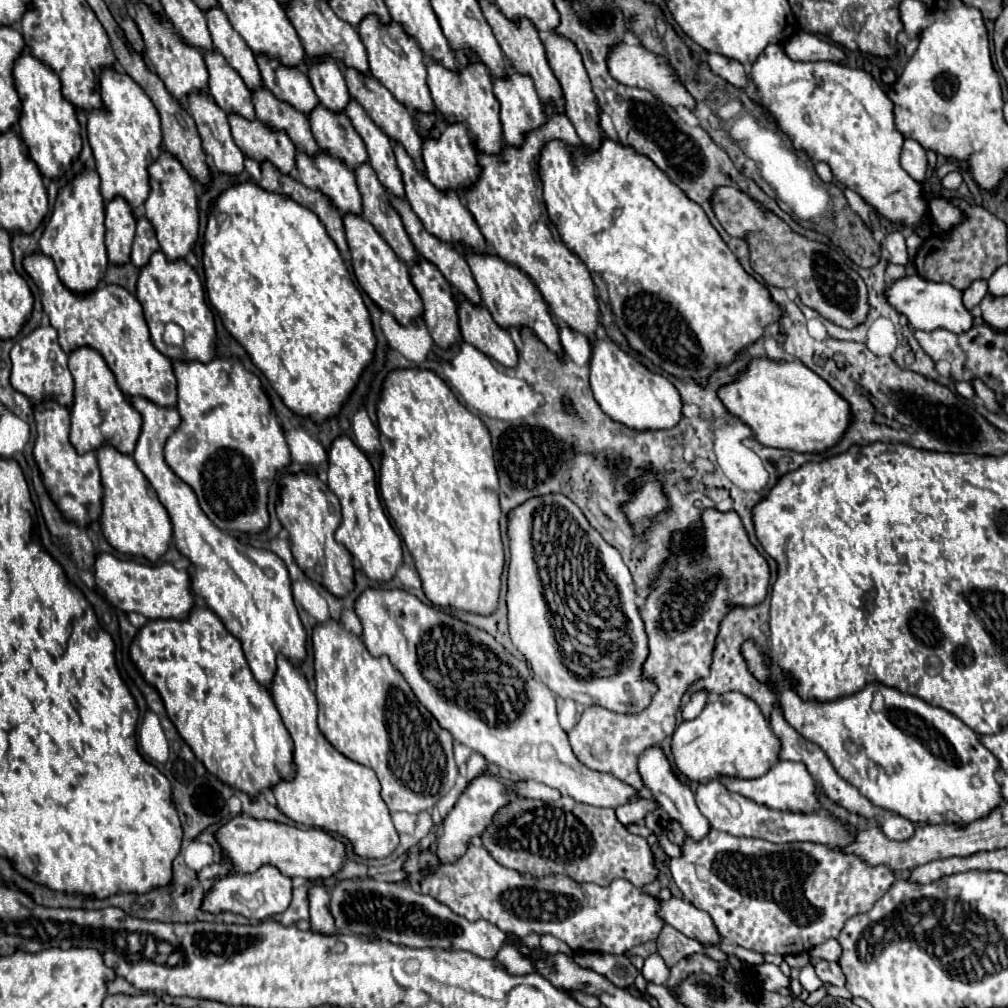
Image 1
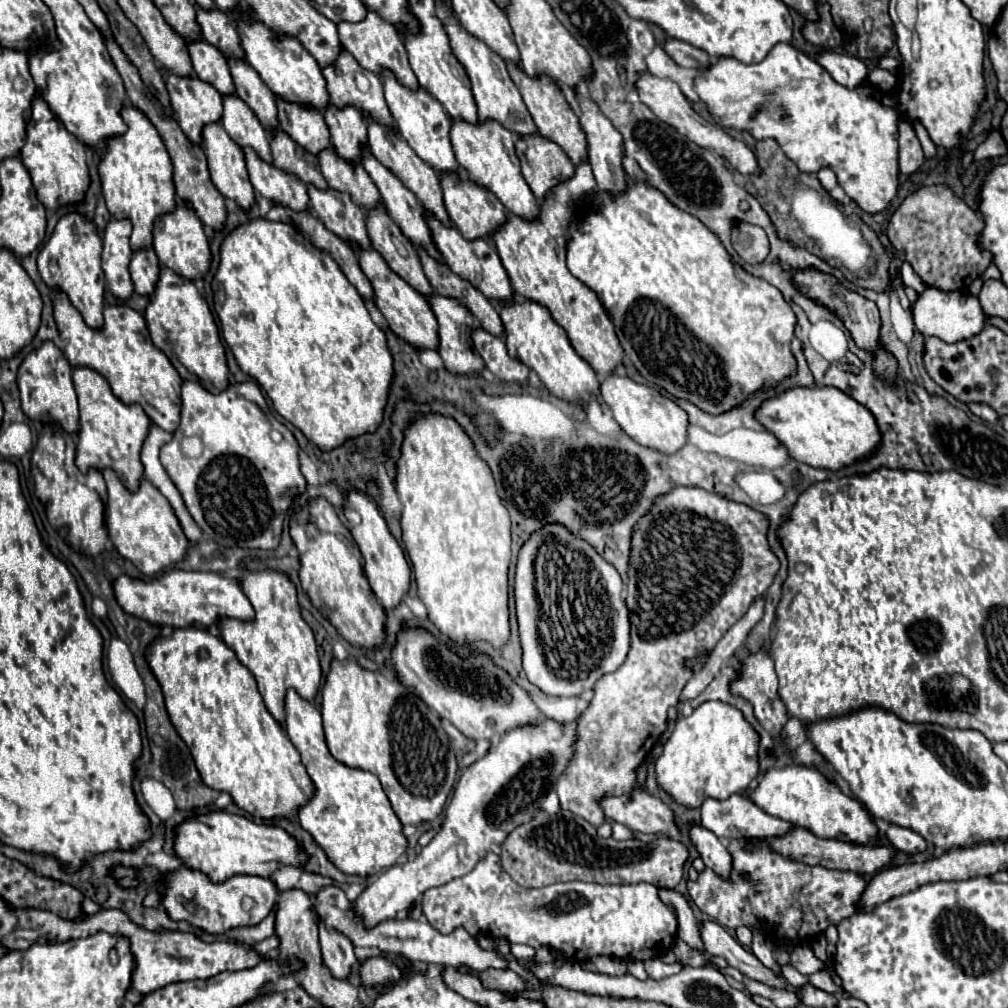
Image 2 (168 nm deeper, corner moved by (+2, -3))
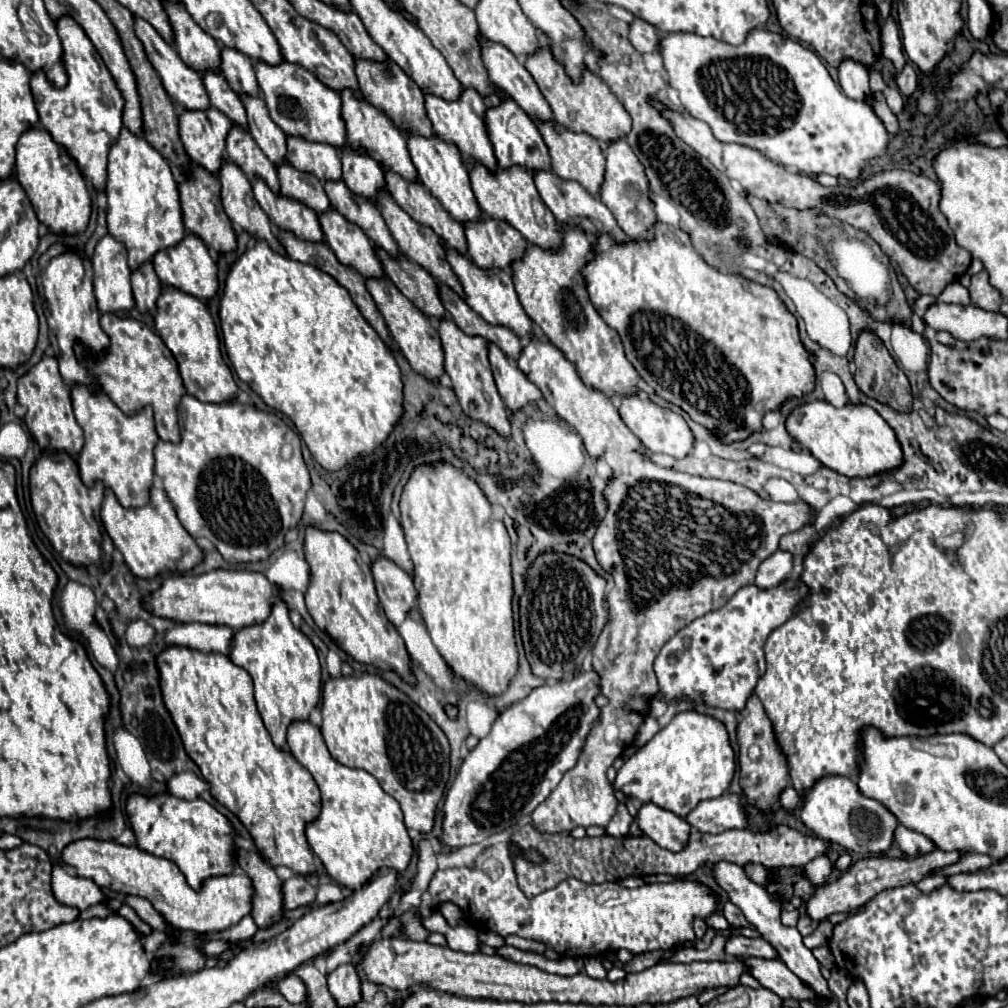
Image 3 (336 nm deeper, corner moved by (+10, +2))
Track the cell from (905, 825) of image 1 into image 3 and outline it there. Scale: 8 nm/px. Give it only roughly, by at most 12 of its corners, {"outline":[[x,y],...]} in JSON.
{"outline":[[896,828],[896,844],[910,858],[936,846],[924,834]]}

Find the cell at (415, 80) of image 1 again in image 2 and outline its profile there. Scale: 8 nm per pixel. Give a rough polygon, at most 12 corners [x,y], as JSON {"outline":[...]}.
{"outline":[[382,69],[402,139],[434,169],[458,169],[450,119],[424,87]]}

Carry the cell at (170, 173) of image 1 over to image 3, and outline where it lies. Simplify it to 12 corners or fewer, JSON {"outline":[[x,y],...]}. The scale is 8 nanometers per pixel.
{"outline":[[190,232],[152,264],[162,284],[210,300],[218,268]]}

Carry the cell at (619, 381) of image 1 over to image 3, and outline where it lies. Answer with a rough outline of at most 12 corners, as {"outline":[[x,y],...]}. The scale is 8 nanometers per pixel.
{"outline":[[640,396],[620,418],[652,452],[680,460],[694,448],[682,416]]}

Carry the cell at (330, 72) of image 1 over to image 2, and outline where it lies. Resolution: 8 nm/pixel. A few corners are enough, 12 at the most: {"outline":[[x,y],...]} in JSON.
{"outline":[[356,107],[324,111],[336,151],[360,163],[366,123]]}

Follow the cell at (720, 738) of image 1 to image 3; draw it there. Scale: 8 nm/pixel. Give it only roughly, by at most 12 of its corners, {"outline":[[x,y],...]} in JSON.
{"outline":[[676,714],[612,788],[686,818],[730,786],[724,724]]}

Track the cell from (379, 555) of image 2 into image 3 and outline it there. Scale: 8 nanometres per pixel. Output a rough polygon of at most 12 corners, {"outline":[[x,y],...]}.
{"outline":[[388,558],[372,576],[388,620],[400,626],[416,606],[412,576]]}

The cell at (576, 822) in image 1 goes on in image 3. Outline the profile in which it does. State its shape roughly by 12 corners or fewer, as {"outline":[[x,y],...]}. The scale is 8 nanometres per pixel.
{"outline":[[788,826],[694,830],[682,852],[642,836],[510,834],[528,898],[564,878],[692,874],[702,862],[804,868],[826,842]]}

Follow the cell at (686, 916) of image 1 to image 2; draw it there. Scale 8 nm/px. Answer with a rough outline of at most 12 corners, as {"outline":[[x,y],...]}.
{"outline":[[700,921],[700,939],[710,955],[730,967],[780,989],[776,977],[722,925]]}

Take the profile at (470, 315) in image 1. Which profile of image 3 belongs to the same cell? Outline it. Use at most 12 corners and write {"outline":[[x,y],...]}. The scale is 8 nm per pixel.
{"outline":[[490,344],[498,394],[516,412],[542,400],[542,392],[516,362]]}

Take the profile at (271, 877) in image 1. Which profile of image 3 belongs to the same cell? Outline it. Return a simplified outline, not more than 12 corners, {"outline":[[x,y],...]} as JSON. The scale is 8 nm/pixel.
{"outline":[[114,840],[62,850],[78,878],[134,894],[174,926],[216,932],[252,908],[246,874],[192,890],[166,858]]}

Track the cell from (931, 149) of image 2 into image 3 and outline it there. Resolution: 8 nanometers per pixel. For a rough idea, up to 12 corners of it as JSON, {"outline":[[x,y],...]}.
{"outline":[[906,62],[896,82],[902,94],[916,90],[916,68]]}

